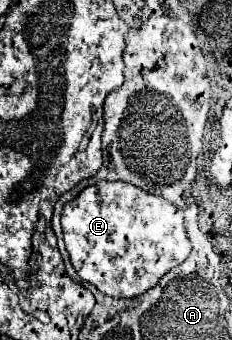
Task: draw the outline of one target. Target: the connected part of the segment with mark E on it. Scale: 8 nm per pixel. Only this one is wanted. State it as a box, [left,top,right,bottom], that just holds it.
[61,181,191,297]

